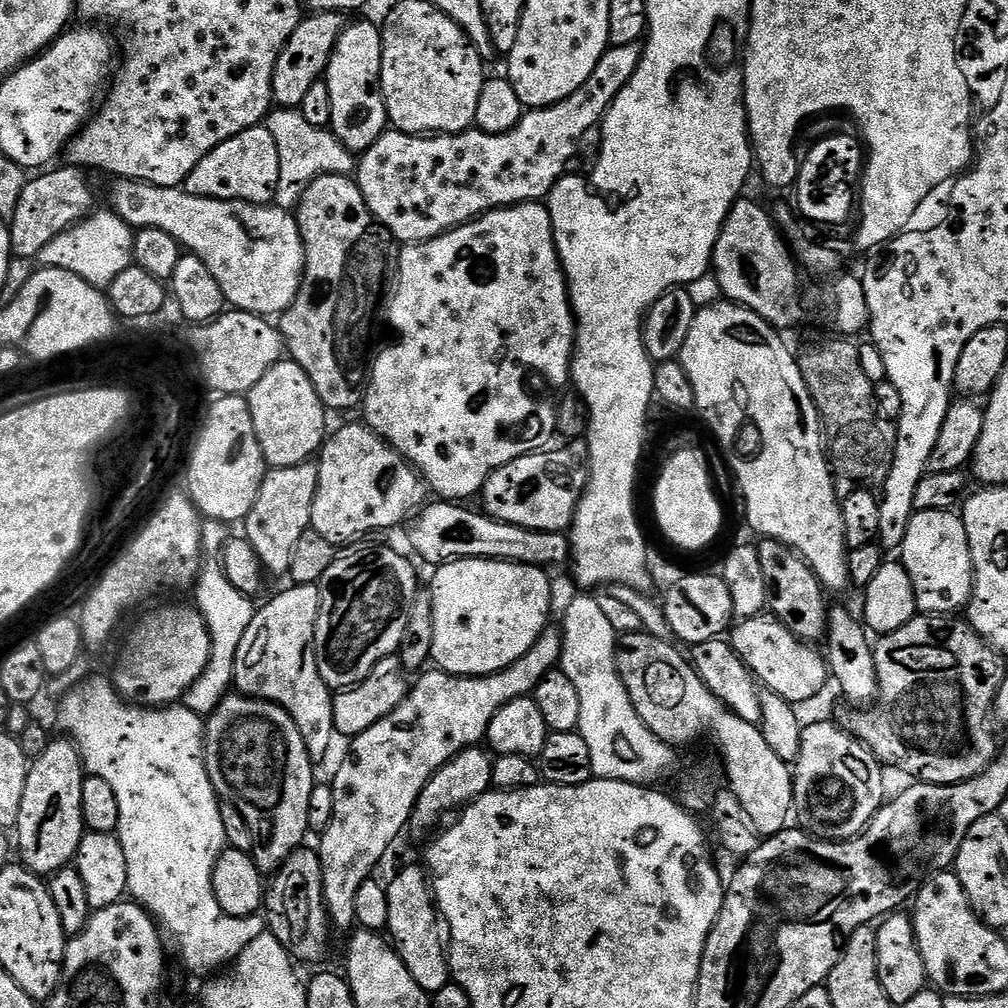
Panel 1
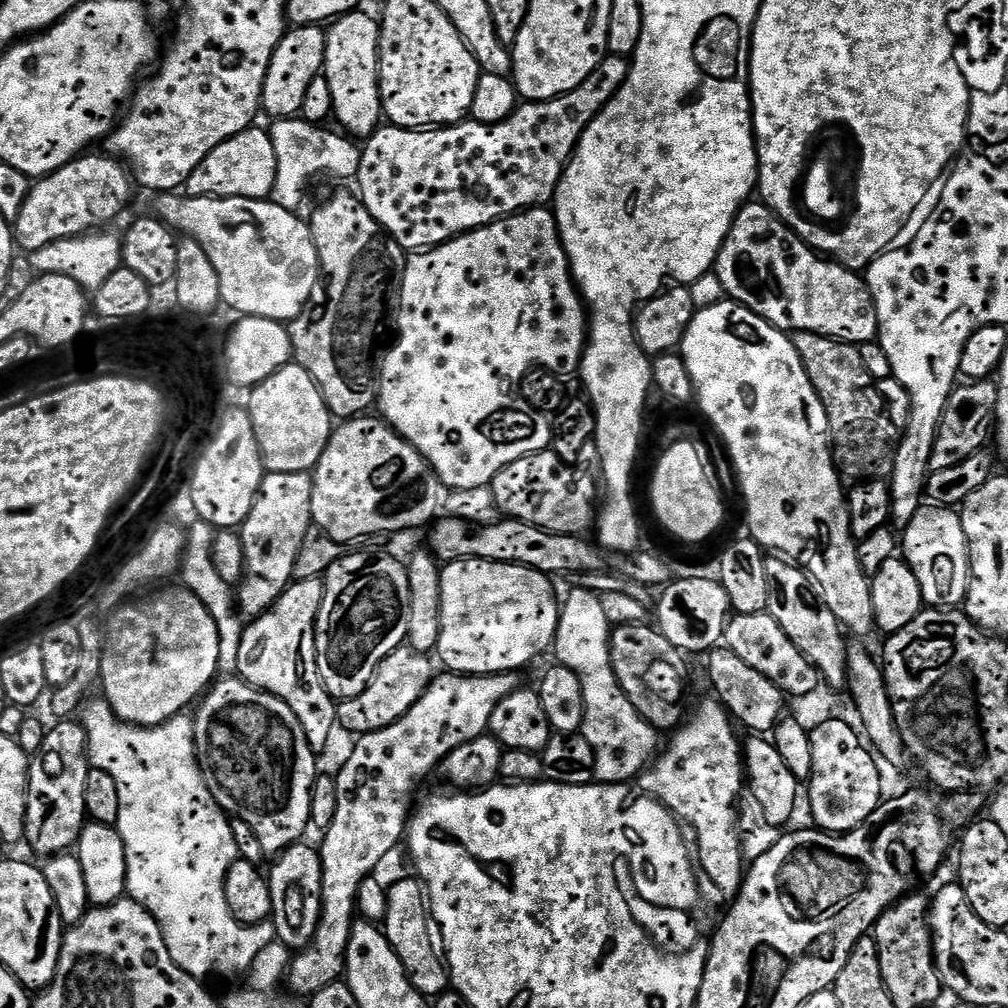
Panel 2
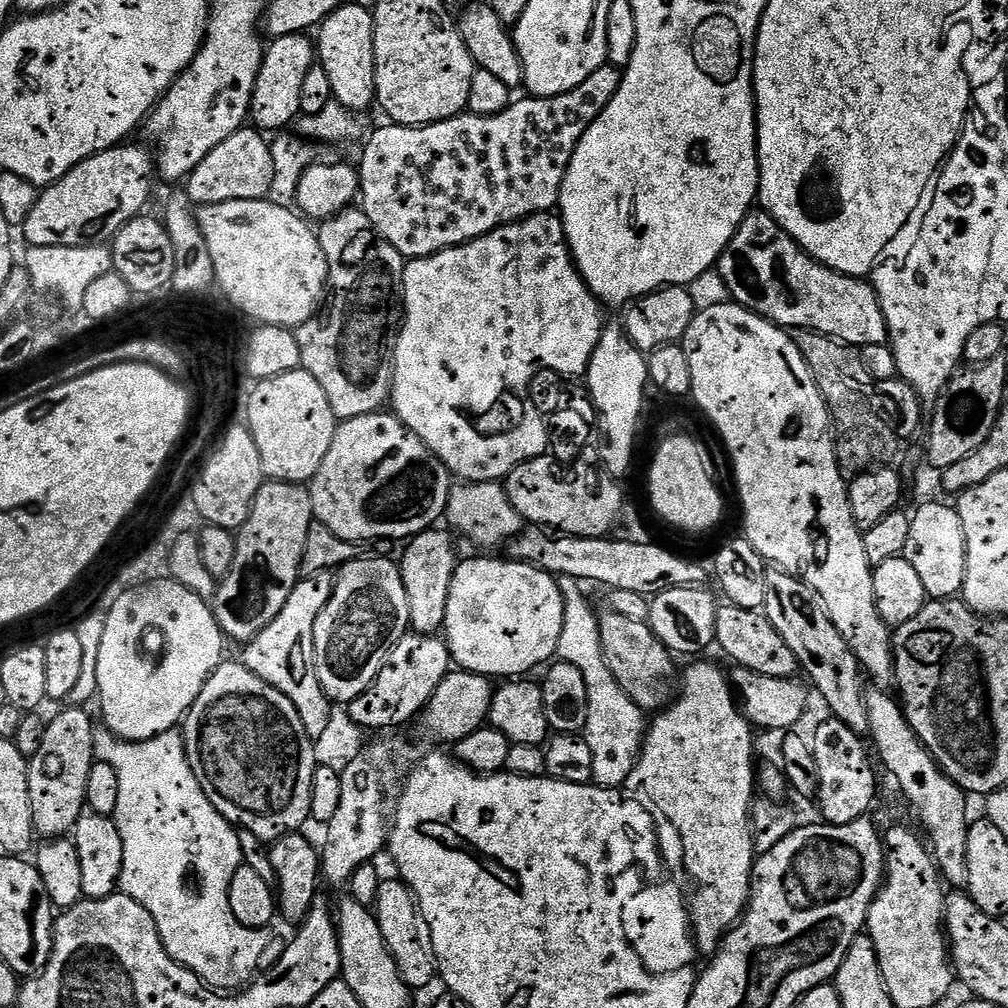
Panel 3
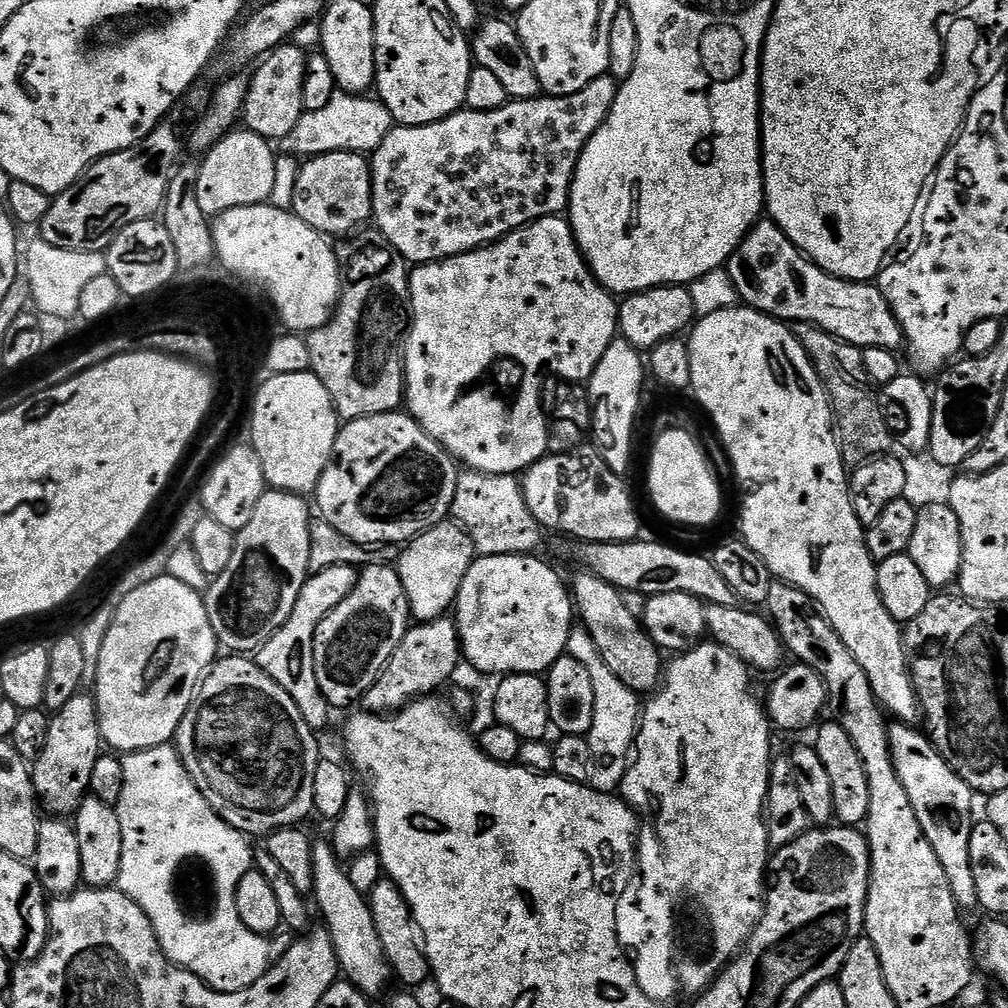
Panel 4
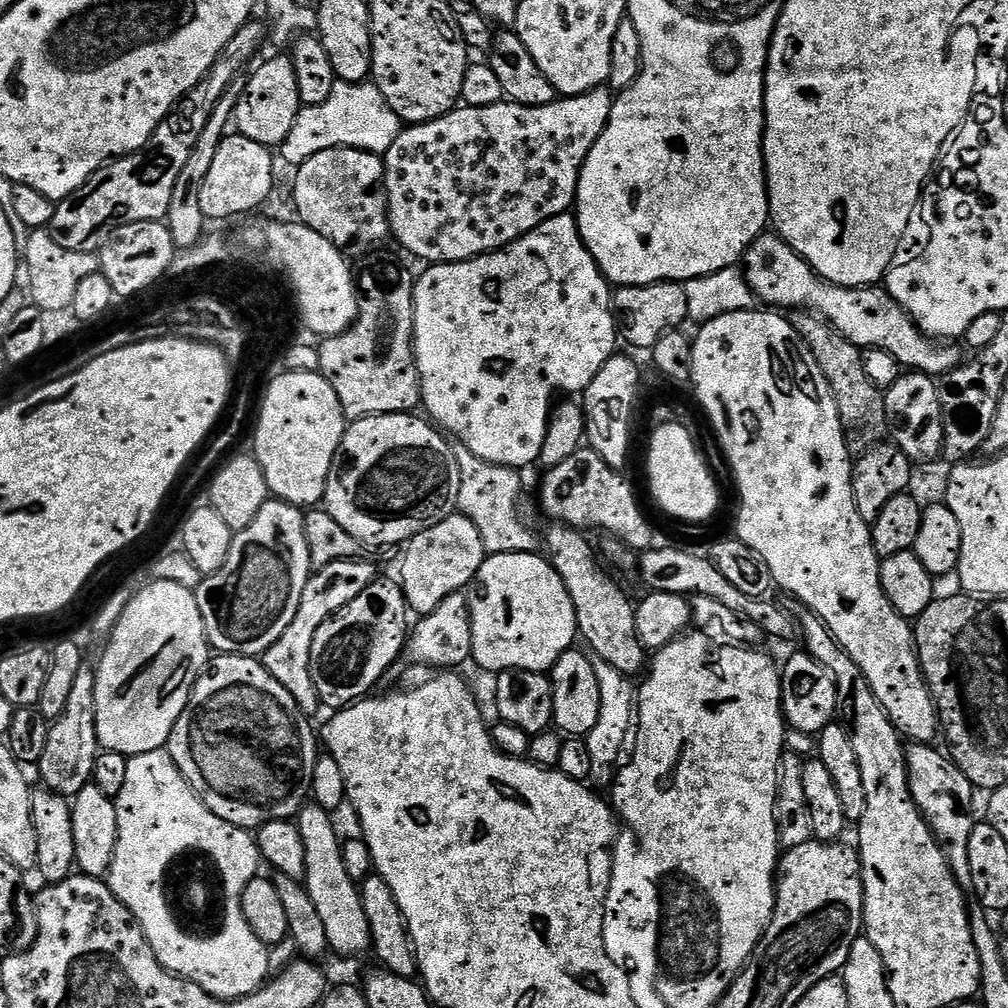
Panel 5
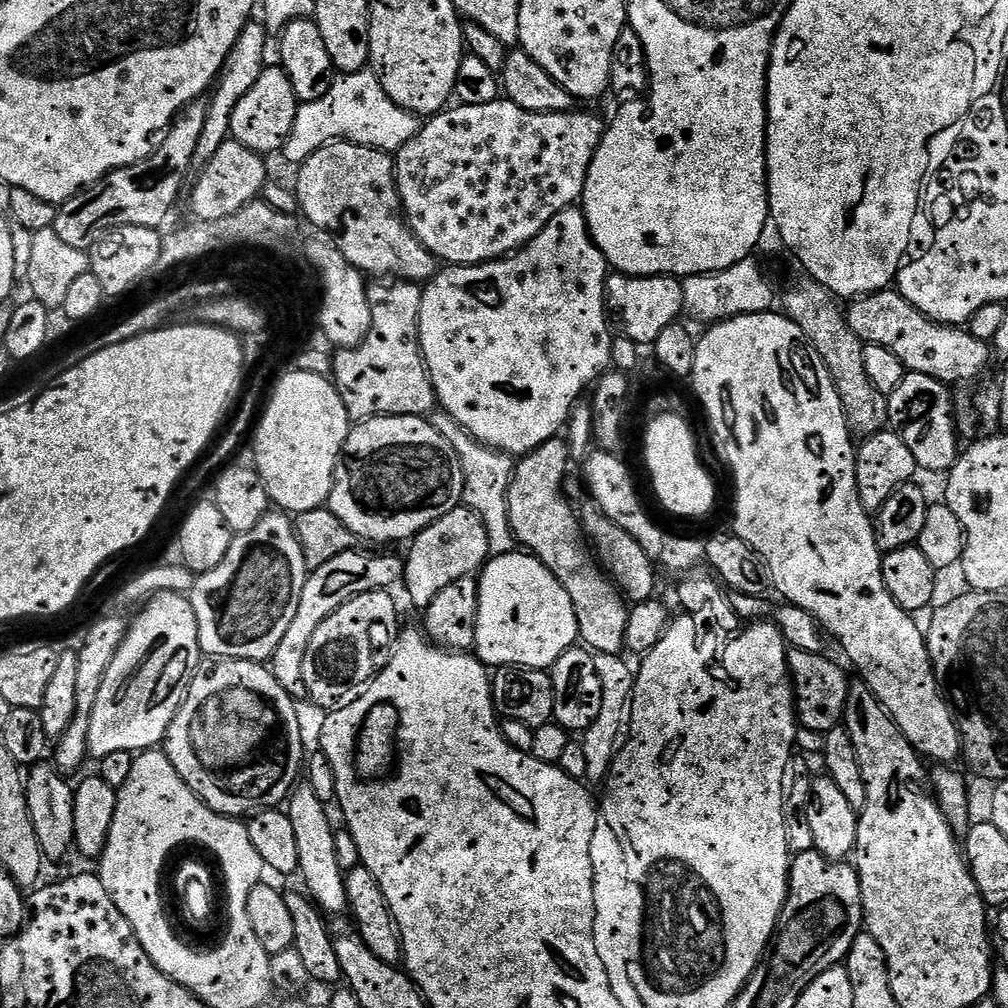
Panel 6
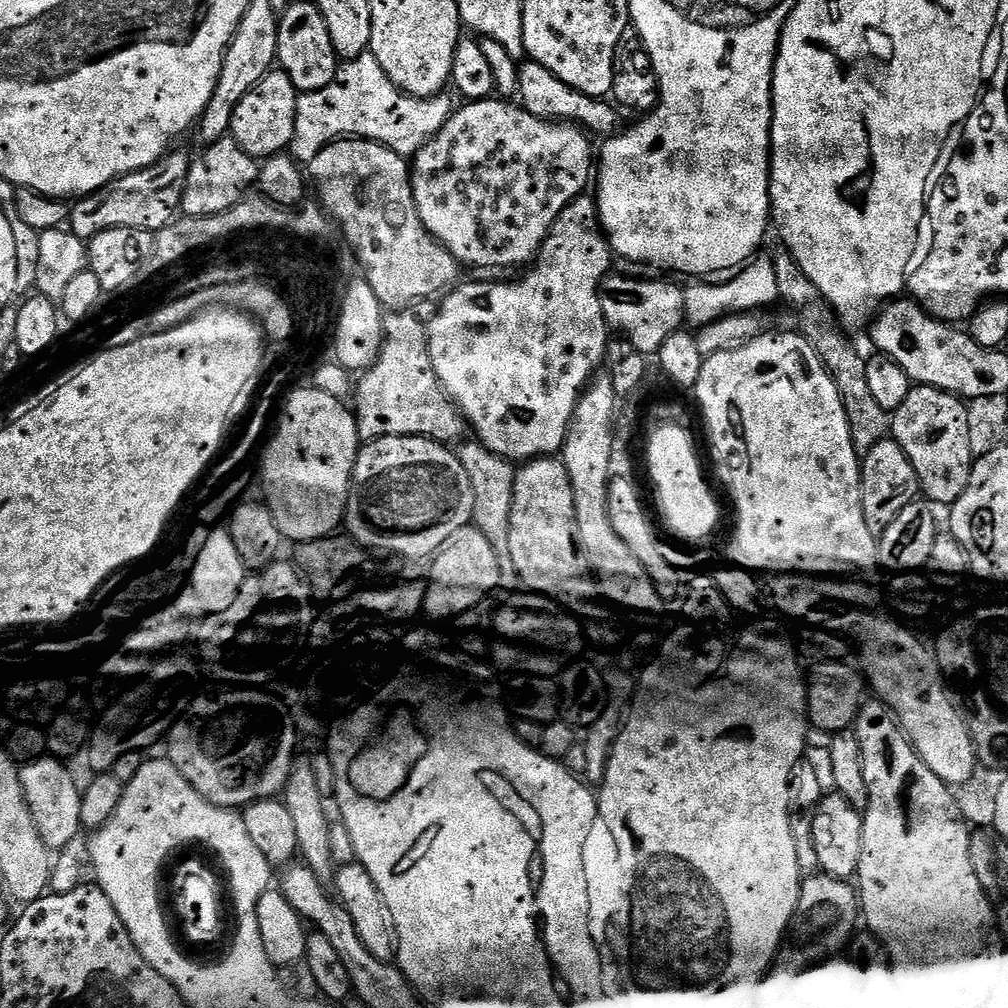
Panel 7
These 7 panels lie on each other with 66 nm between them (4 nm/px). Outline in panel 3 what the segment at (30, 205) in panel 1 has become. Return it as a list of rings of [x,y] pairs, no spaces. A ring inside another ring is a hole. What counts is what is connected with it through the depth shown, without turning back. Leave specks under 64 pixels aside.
[[[125,142],[117,147],[94,154],[86,158],[74,170],[70,170],[60,180],[47,185],[41,191],[38,202],[34,202],[34,210],[30,210],[30,218],[26,218],[22,235],[31,246],[94,246],[107,245],[134,217],[141,215],[152,196],[152,176],[157,175],[158,164],[153,153],[139,148],[133,142]]]

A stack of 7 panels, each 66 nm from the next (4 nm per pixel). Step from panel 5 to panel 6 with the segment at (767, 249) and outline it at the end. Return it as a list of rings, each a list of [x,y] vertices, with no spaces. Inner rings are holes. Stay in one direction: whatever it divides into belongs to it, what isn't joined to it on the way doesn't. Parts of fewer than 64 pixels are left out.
[[[881,290],[864,294],[853,299],[849,304],[852,305],[847,305],[846,315],[850,330],[854,330],[854,334],[858,334],[858,338],[865,344],[886,346],[890,350],[890,354],[894,354],[904,363],[908,372],[926,374],[930,378],[949,386],[955,386],[955,384],[964,386],[967,385],[964,384],[967,380],[978,379],[987,370],[988,363],[994,360],[993,349],[990,347],[989,341],[974,338],[974,334],[964,326],[937,324],[929,316],[922,315],[908,299],[900,295],[899,291]]]

